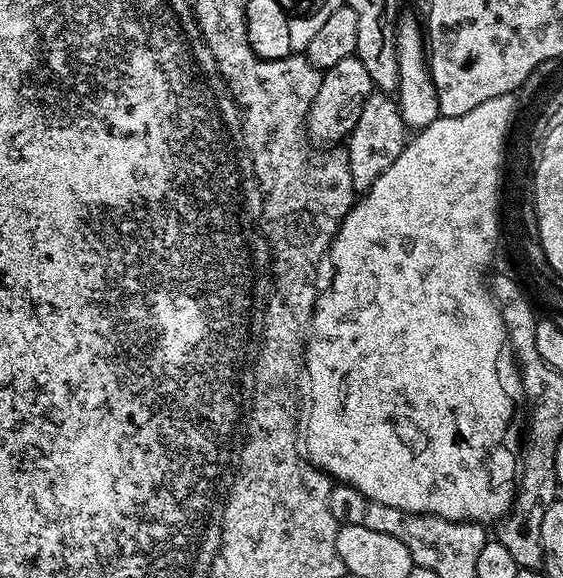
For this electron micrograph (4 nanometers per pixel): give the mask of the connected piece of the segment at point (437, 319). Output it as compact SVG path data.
M514 95L492 97L492 101L484 101L484 105L476 105L476 109L464 113L464 117L440 117L436 121L432 121L432 125L421 128L415 134L418 136L415 139L413 136L407 142L406 147L400 153L400 157L396 157L396 161L392 161L392 165L388 165L388 169L384 169L379 173L374 184L350 208L350 212L347 213L344 221L338 227L334 240L330 242L328 259L329 262L334 262L334 276L330 279L330 288L327 291L325 288L319 294L318 301L314 305L314 319L310 322L310 334L306 340L306 353L304 356L304 375L305 378L310 378L310 416L306 419L306 449L304 448L304 455L317 470L330 476L331 480L348 487L355 487L357 491L364 493L364 497L372 497L372 501L380 501L380 505L392 505L392 509L400 509L408 513L420 513L421 515L439 515L448 521L494 525L501 520L502 516L510 510L510 506L514 503L516 494L516 455L515 452L513 455L506 447L498 447L505 441L506 430L510 427L510 418L514 415L514 403L510 400L505 385L498 380L498 354L501 353L502 347L504 351L507 346L508 336L502 314L498 304L494 301L491 288L488 286L488 279L485 279L486 266L489 265L490 258L494 255L494 242L497 241L498 235L500 237L498 182L501 179L503 182L504 179L504 153L502 157L502 150L506 147L506 134L511 134L512 124L515 122L514 101L516 101Z

